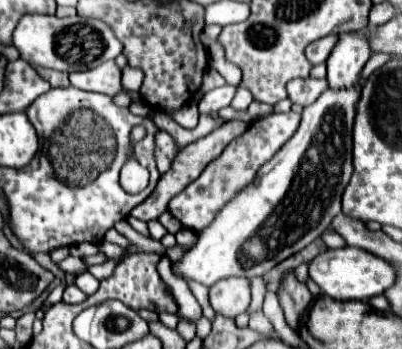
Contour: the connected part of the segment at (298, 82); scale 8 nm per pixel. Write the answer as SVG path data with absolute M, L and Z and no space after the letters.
M293 79L287 83L287 95L293 103L307 107L327 89L327 79Z

